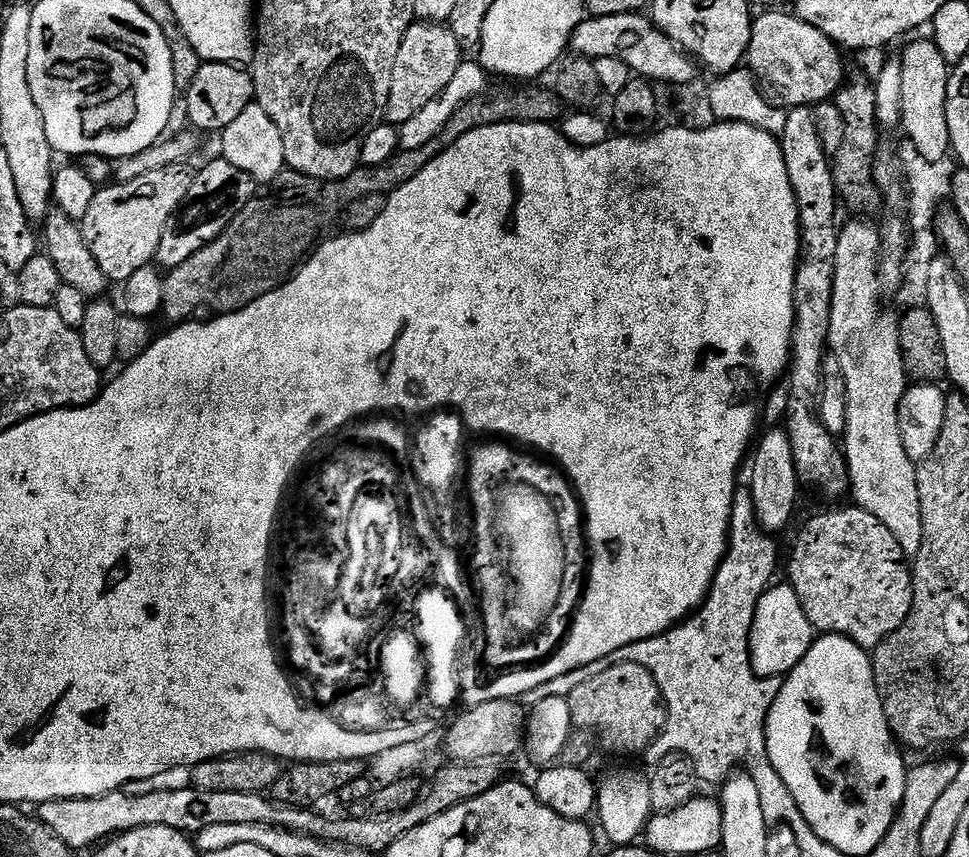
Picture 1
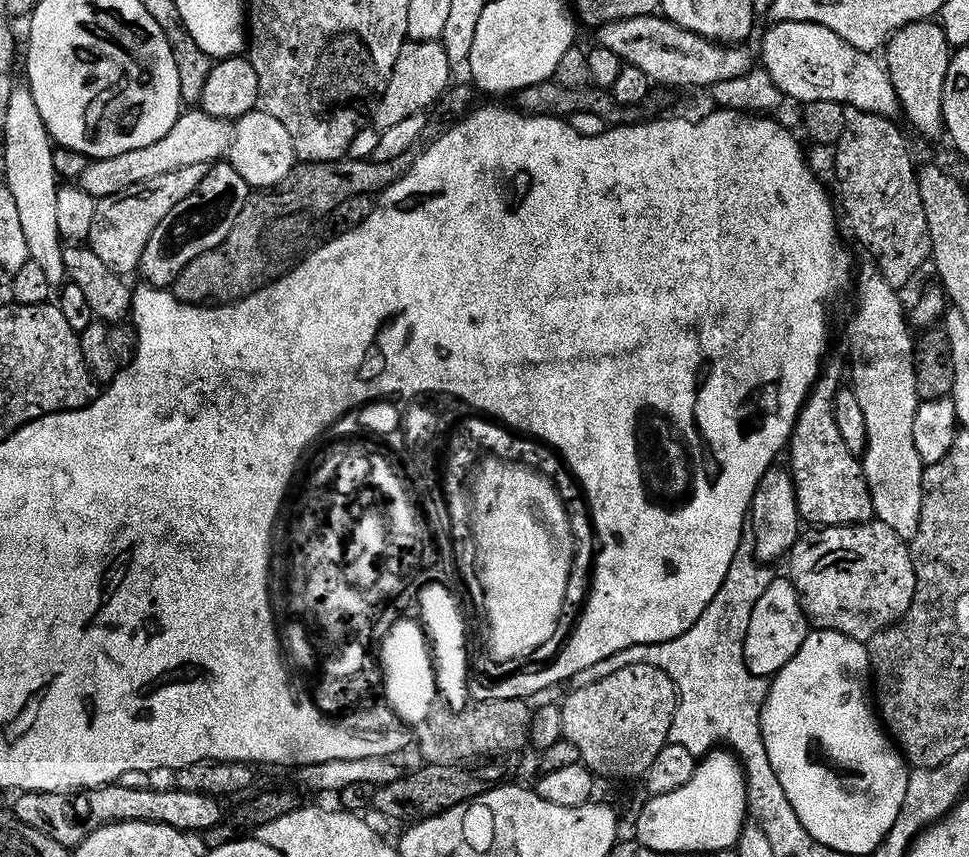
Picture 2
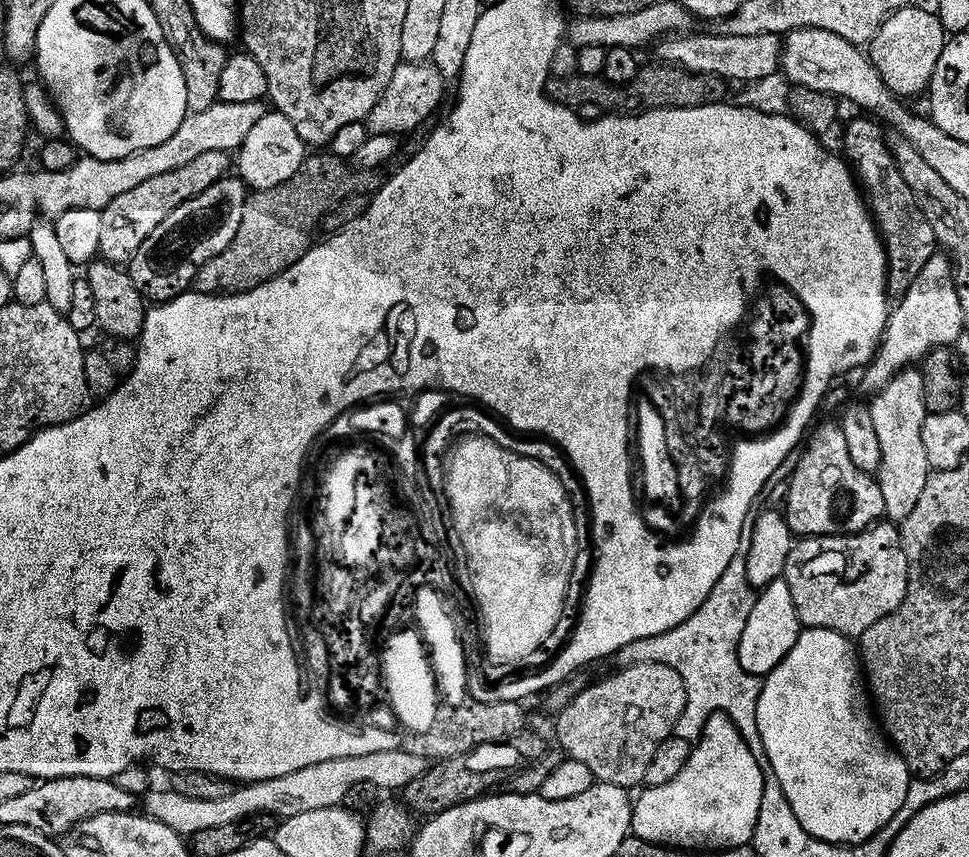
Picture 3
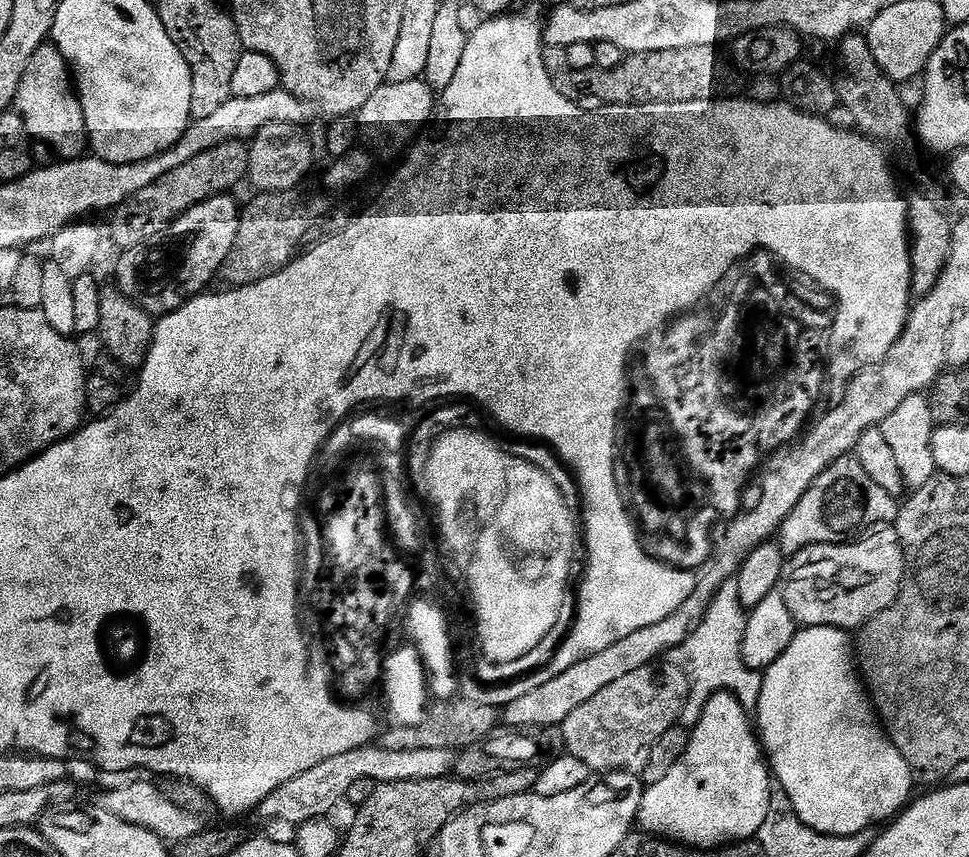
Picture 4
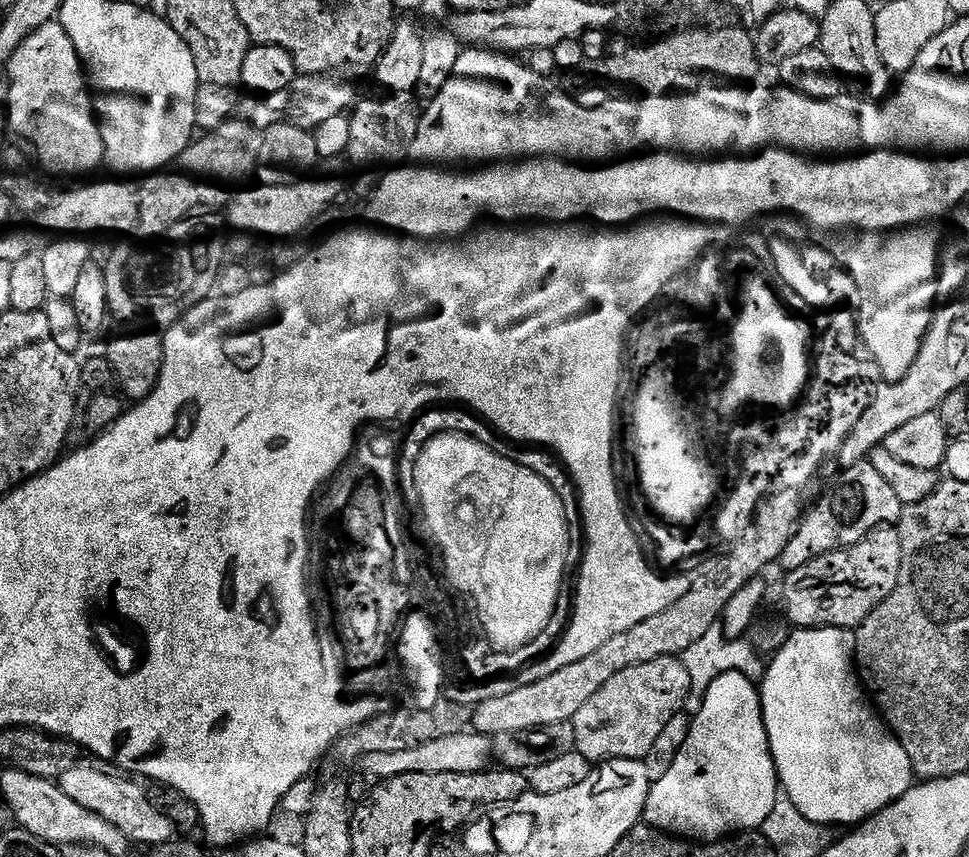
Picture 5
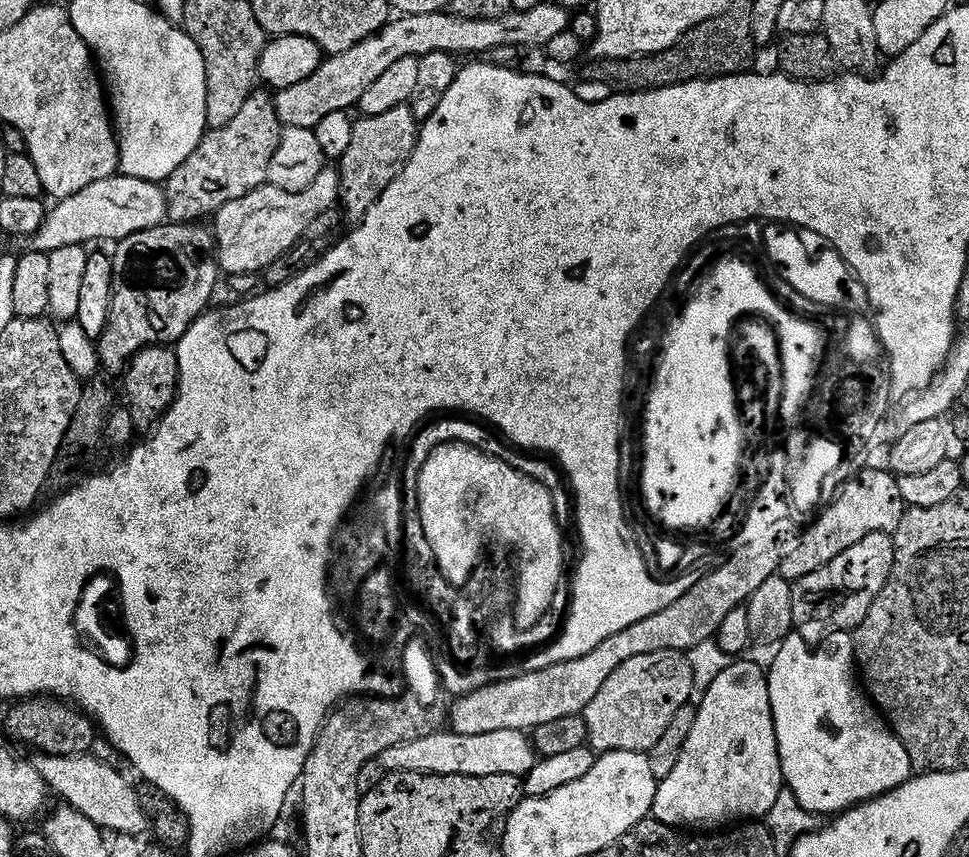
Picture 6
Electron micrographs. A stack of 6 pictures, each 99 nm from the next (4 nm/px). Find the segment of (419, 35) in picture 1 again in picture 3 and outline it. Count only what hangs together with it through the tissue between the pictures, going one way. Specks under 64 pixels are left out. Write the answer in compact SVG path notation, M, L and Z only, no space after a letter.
M402 62L398 70L394 70L394 78L390 78L390 86L386 86L386 94L374 106L367 118L368 131L374 136L407 137L420 130L424 123L435 114L444 100L446 82L442 74L430 62L409 64Z

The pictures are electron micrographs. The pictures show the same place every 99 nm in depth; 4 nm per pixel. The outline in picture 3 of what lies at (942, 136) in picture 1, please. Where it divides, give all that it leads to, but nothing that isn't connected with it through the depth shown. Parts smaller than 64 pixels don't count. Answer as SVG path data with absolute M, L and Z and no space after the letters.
M909 6L898 10L878 30L870 45L872 65L882 74L882 82L895 96L920 96L932 87L934 70L946 43L946 33L935 11Z

